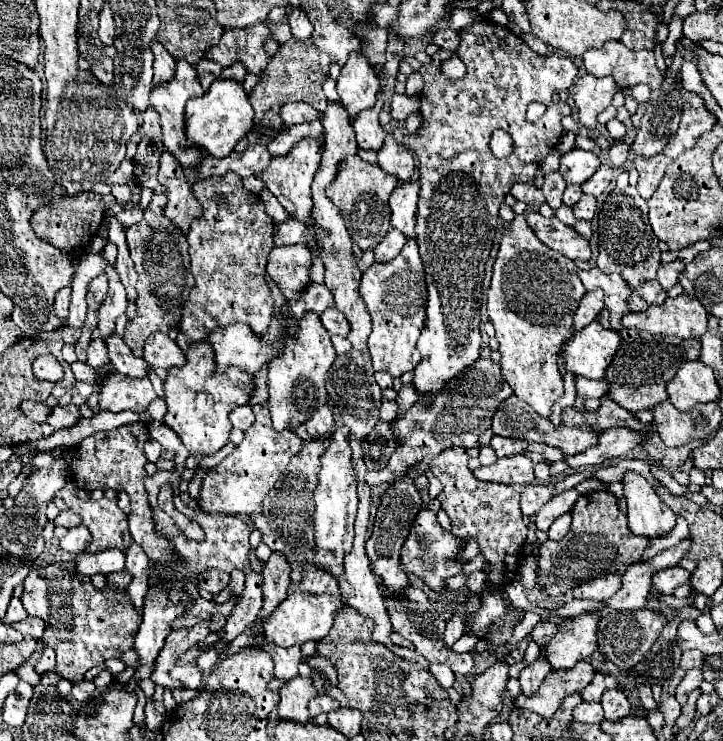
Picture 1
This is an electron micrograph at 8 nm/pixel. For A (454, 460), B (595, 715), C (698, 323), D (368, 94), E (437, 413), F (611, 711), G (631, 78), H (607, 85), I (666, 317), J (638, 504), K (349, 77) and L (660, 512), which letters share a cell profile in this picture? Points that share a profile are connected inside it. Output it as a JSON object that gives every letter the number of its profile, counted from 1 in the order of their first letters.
{"A":1,"B":2,"C":3,"D":4,"E":5,"F":6,"G":7,"H":8,"I":3,"J":9,"K":4,"L":9}

